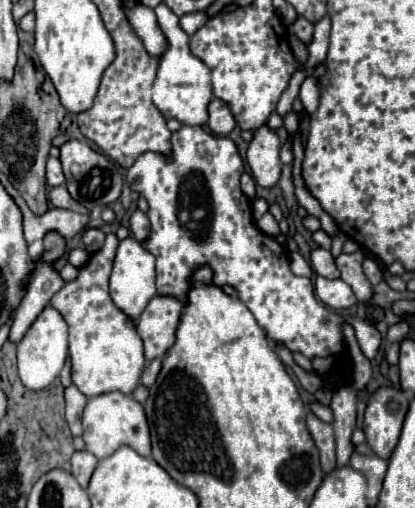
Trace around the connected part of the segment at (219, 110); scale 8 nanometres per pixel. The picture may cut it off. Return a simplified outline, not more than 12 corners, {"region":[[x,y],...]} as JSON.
{"region":[[213,98],[207,124],[215,134],[229,134],[235,122],[229,106]]}

